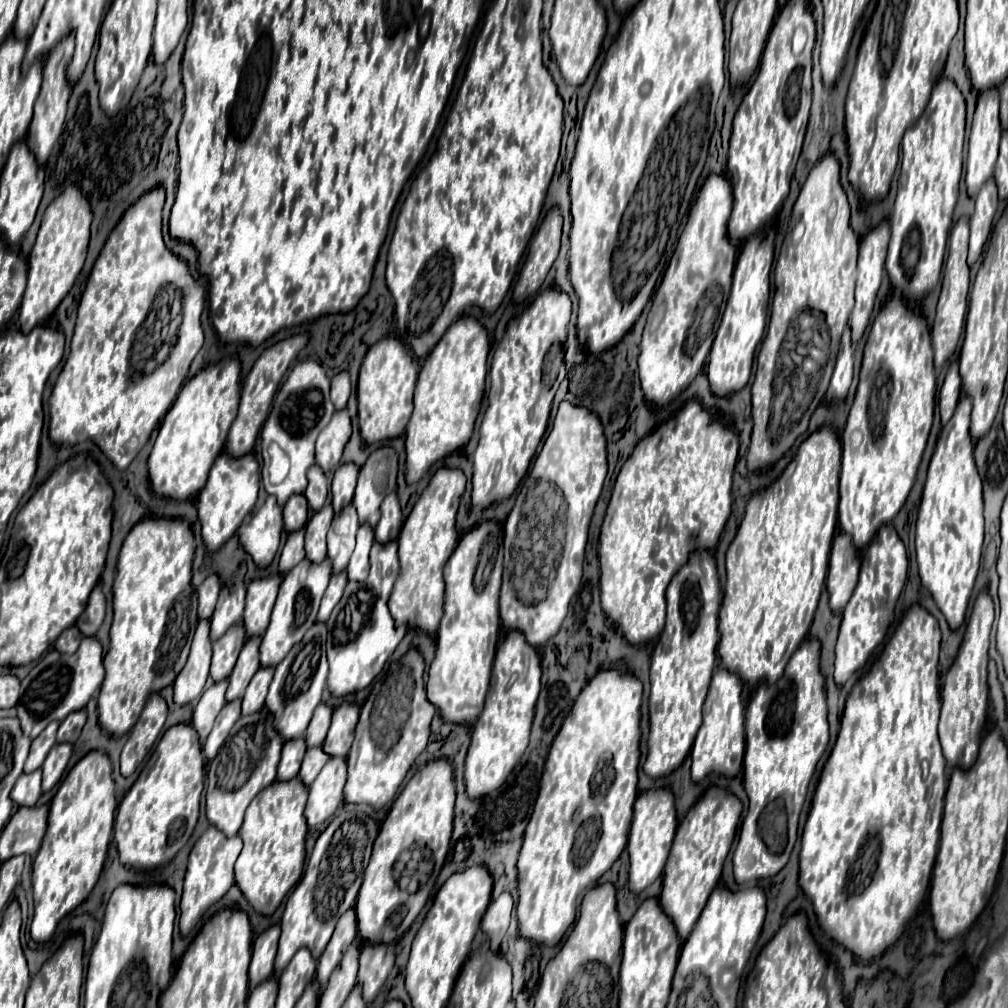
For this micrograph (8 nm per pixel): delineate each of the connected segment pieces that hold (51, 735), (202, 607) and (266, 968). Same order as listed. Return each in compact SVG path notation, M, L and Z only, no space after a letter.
M51 722L31 744L31 752L29 752L29 758L25 762L25 772L33 772L37 768L41 768L49 748L55 744L55 734L57 734L57 728L59 728L59 722Z
M209 574L203 584L197 588L197 596L199 596L199 618L211 618L215 602L217 602L217 594L219 594L221 582L217 574Z
M279 926L267 928L263 934L257 936L253 942L253 956L249 964L249 986L255 988L263 980L273 974L273 960L277 954L277 940L279 940Z

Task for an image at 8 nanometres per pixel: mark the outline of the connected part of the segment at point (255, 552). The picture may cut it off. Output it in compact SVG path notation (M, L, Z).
M267 496L261 510L251 518L251 522L239 528L239 540L247 554L255 560L257 566L265 568L271 564L281 536L281 506L277 504L275 496Z

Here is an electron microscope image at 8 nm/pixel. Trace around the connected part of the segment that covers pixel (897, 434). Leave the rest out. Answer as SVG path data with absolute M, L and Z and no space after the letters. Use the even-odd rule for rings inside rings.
M889 296L879 314L873 320L859 372L859 386L853 406L843 430L841 452L841 478L839 478L839 526L851 534L857 548L865 546L881 524L895 518L899 508L909 496L915 482L915 474L927 444L927 436L933 424L935 406L935 372L933 372L933 348L929 336L929 324L921 314L915 314L907 302L899 296Z

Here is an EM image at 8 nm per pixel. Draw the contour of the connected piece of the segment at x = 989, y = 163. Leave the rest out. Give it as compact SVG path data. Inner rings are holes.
M987 88L977 98L977 108L971 124L967 146L967 192L971 198L979 192L981 184L993 176L999 152L999 92Z

